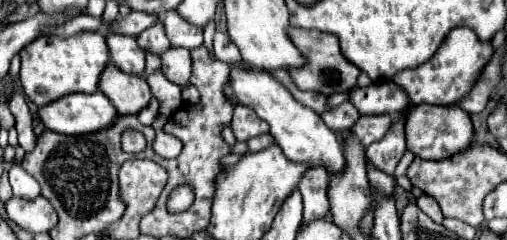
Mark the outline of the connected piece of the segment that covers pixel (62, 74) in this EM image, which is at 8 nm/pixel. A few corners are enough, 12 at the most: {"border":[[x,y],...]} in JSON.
{"border":[[100,31],[48,35],[20,51],[22,89],[42,107],[98,91]]}

